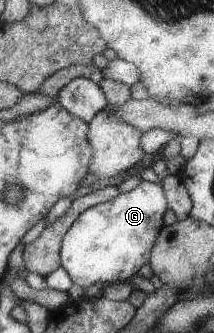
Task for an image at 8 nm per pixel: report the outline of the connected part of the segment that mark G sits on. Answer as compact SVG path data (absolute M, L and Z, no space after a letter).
M141 181L135 189L119 193L109 201L101 202L86 209L69 227L61 241L59 250L61 265L72 276L73 282L83 288L96 284L104 286L115 282L127 282L138 275L139 269L149 261L149 251L157 241L157 235L164 226L163 216L169 209L162 182Z

